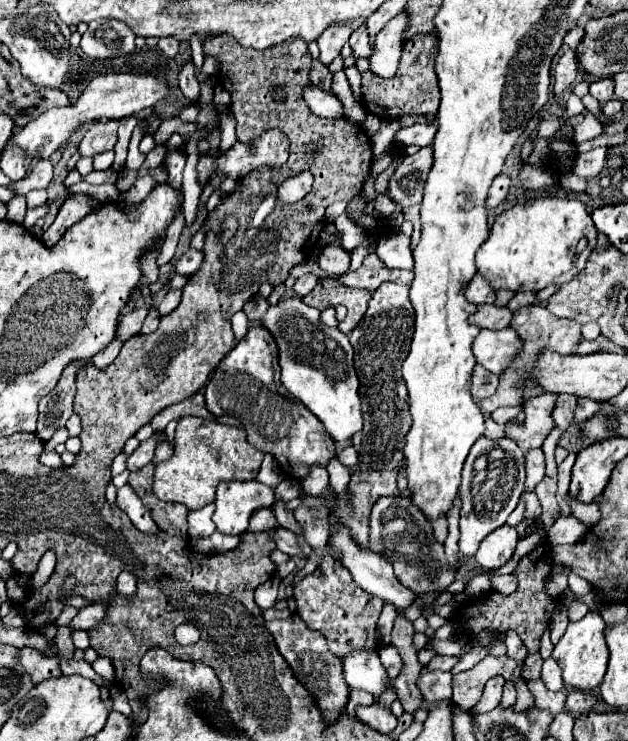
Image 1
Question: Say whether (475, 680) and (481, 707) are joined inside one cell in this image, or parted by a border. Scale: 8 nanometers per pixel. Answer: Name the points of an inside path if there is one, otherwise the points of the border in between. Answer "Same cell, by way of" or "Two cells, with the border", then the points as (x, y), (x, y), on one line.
Two cells, with the border (473, 710), (473, 707), (481, 700), (485, 685), (489, 679), (503, 676), (506, 681)

